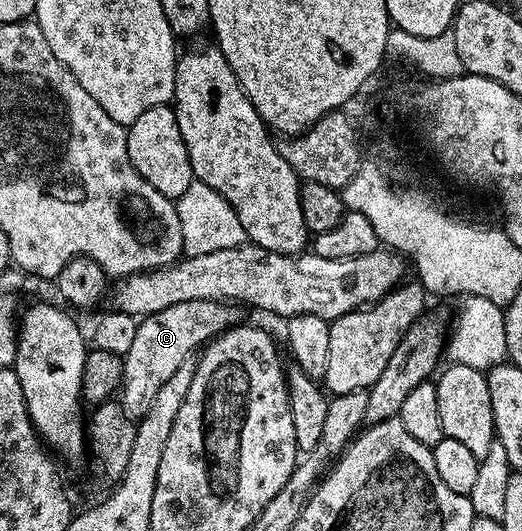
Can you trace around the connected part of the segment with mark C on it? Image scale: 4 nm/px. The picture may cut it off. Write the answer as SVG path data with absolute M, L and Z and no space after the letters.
M185 301L164 311L141 318L132 347L122 357L122 388L120 400L131 418L145 415L152 407L152 399L164 387L164 382L180 367L180 363L191 360L194 348L205 346L207 342L225 333L227 329L243 320L243 306L225 301Z

